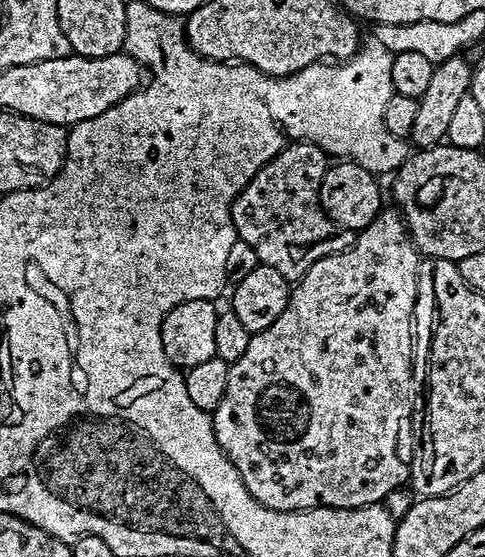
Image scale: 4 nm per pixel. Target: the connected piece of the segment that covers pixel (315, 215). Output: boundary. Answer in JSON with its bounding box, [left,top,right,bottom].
[233,141,357,283]

